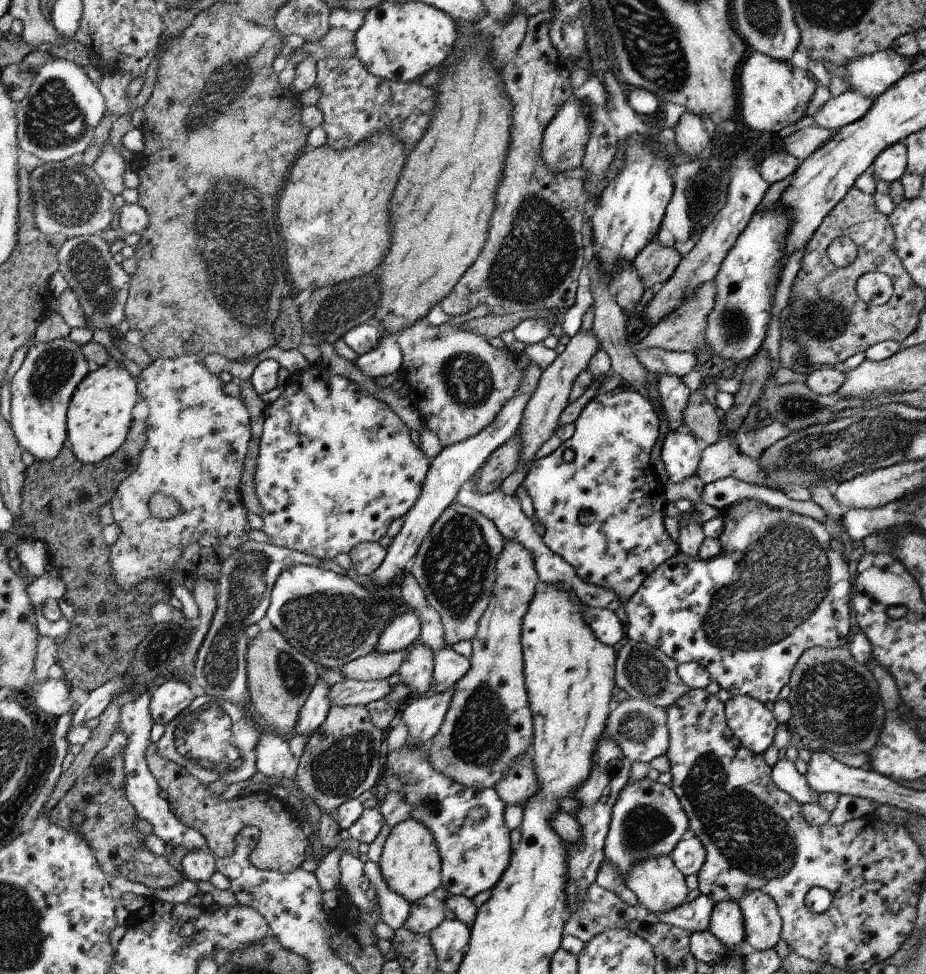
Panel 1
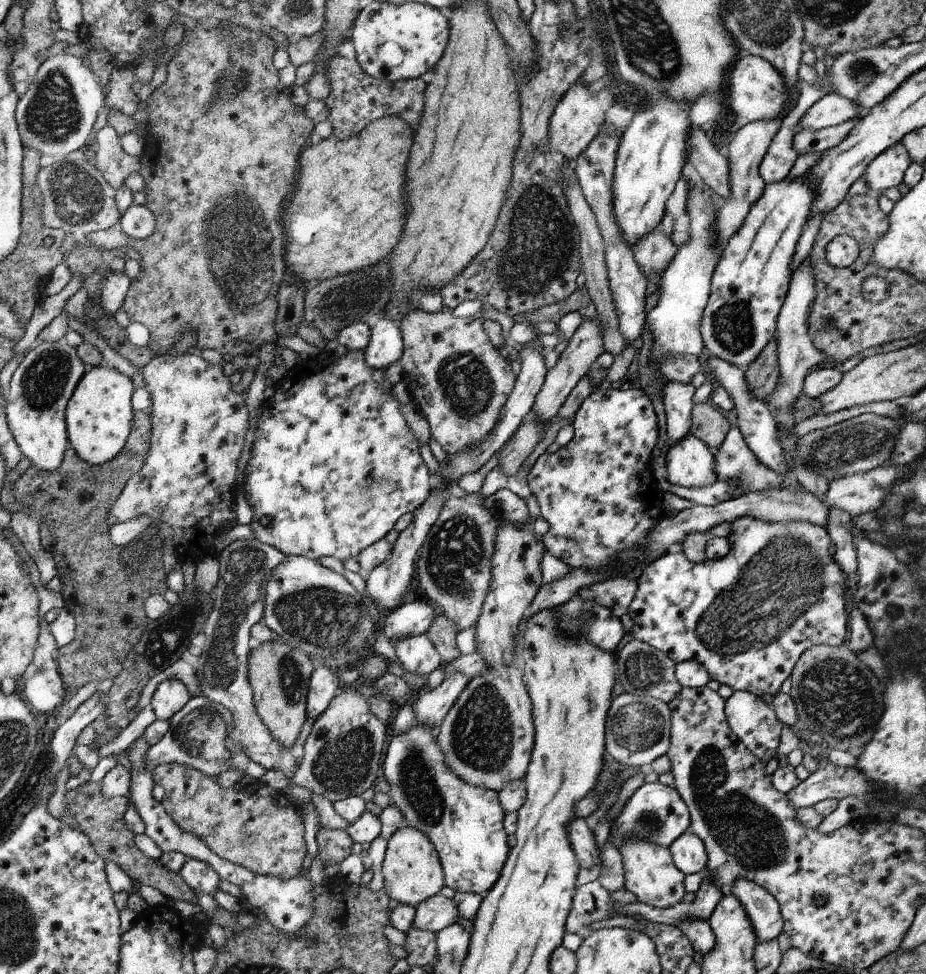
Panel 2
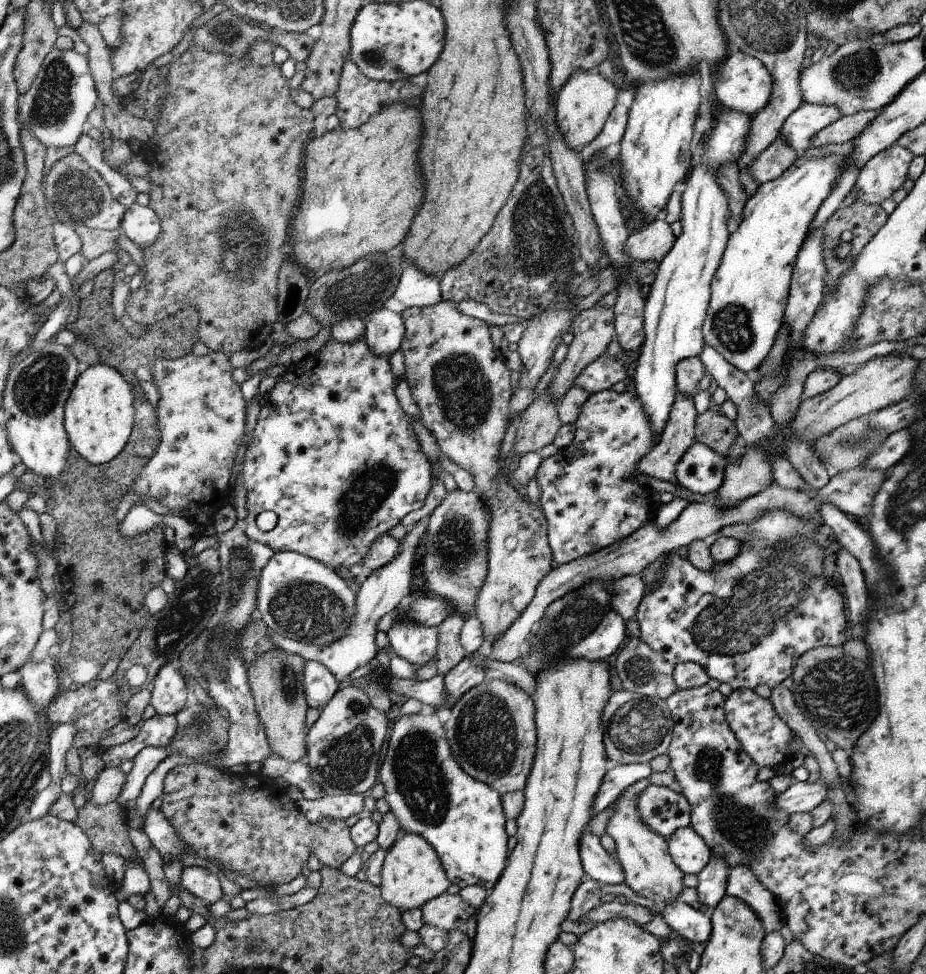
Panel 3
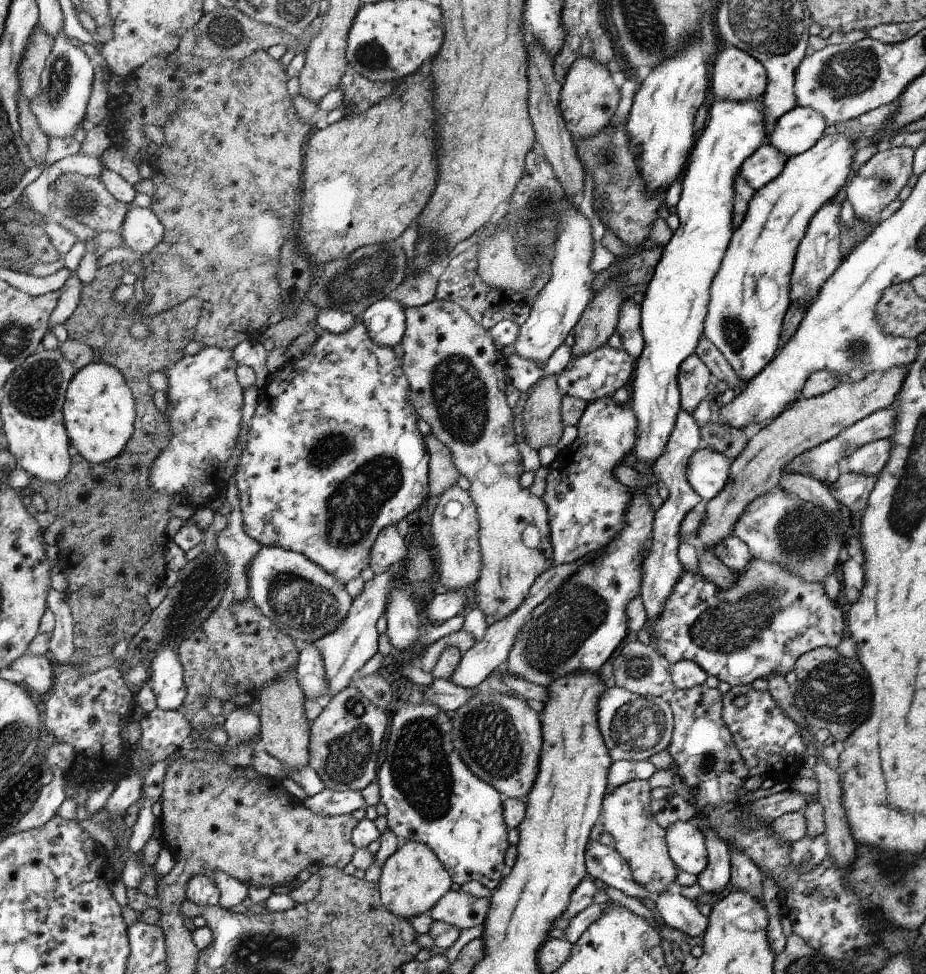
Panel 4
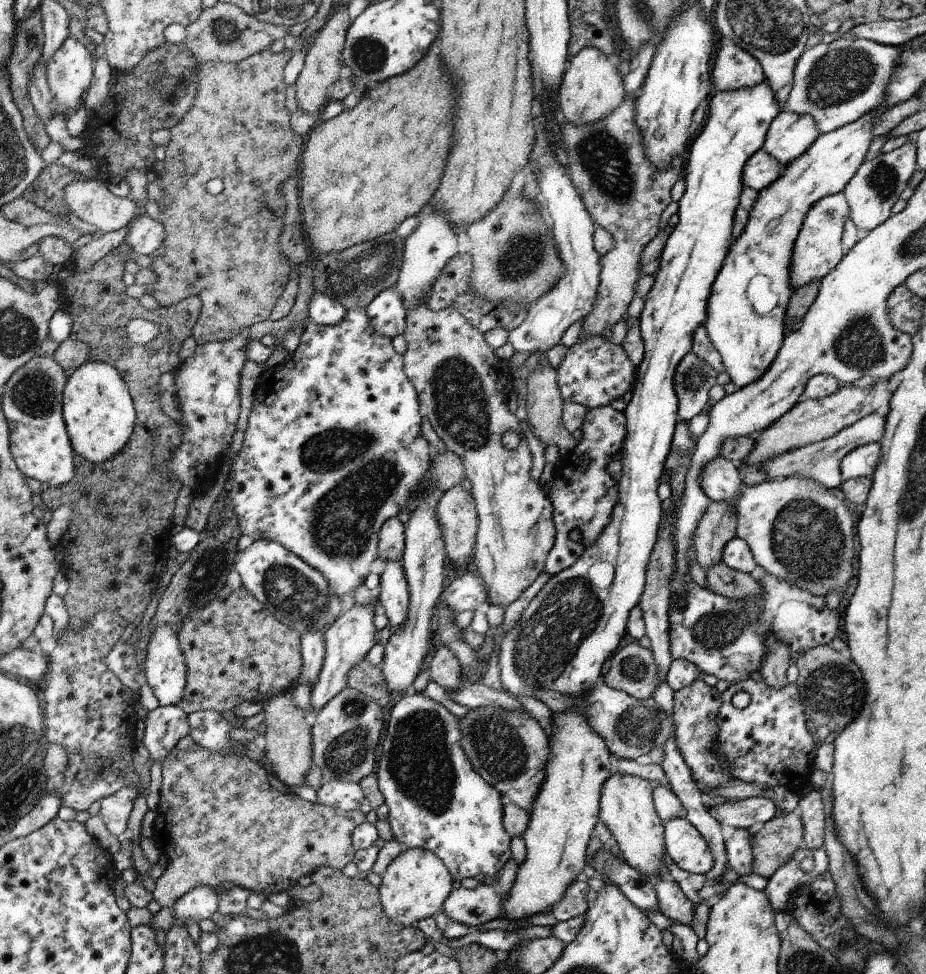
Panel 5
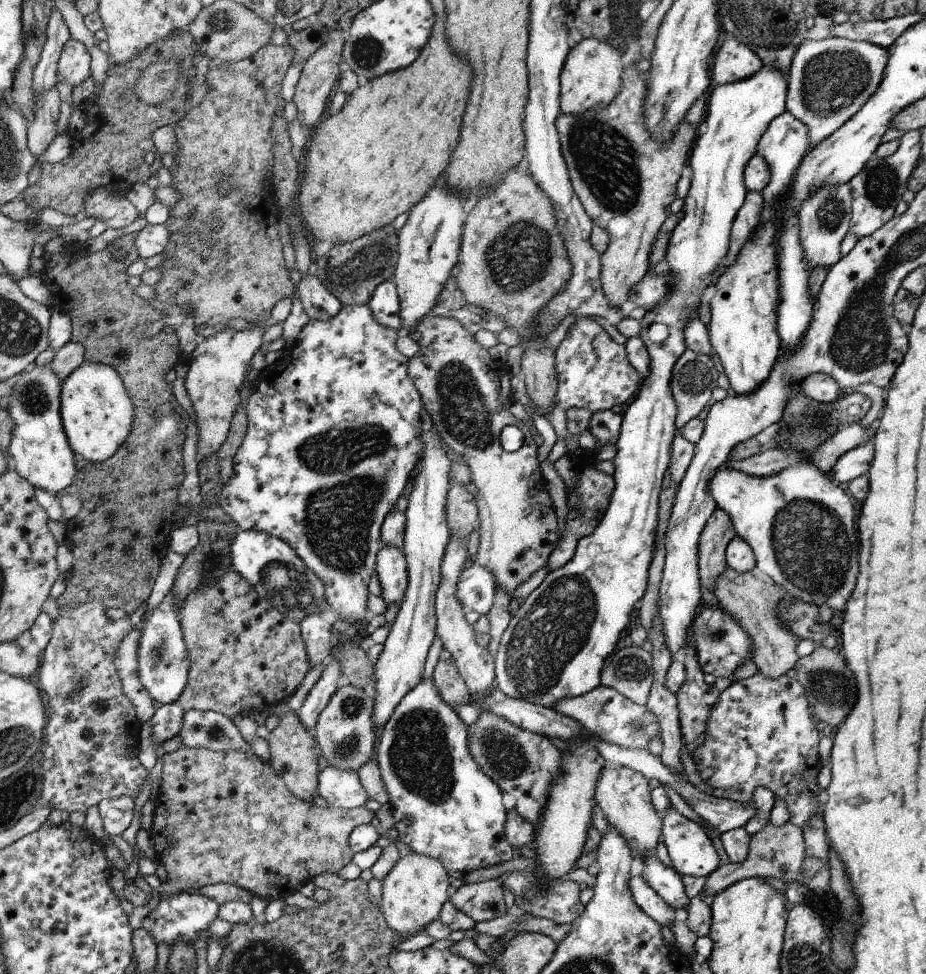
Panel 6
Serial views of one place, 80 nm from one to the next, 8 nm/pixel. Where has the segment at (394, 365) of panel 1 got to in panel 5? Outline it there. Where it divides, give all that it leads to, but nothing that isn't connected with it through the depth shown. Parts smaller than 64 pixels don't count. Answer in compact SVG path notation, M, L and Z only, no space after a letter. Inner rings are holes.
M388 289L365 308L372 326L382 336L396 338L405 330L407 308L396 289Z

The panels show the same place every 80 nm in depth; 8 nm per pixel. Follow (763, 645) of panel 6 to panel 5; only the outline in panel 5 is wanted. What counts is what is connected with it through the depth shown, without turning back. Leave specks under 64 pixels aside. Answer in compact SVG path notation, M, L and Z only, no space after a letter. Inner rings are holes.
M723 560L713 564L705 573L707 587L723 597L752 600L761 595L761 586L750 573L734 570ZM767 635L766 638L769 651L759 672L770 688L781 689L788 684L786 671L790 665L795 664L796 659L791 657L788 645L778 641L773 635Z

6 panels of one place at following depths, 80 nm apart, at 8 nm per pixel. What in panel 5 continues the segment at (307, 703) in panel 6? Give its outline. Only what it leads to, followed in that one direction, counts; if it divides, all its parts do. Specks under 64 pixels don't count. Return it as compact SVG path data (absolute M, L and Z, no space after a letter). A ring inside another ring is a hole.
M354 603L353 607L338 617L324 632L325 657L322 670L319 672L318 682L311 690L312 713L306 713L309 720L313 720L316 712L320 710L331 698L347 687L348 673L364 660L368 651L376 644L376 627L374 616L378 612L370 604Z

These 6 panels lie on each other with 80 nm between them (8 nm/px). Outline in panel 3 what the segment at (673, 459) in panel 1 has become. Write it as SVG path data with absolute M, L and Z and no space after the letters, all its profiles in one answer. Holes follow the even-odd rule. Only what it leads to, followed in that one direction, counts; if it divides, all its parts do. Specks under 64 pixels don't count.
M694 441L675 466L676 480L693 493L717 492L725 479L727 462L704 443Z

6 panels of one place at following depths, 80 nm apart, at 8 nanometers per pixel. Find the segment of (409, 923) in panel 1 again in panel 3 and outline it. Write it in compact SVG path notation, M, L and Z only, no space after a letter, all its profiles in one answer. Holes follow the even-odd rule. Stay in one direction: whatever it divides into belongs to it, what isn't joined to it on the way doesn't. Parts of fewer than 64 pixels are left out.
M444 891L436 899L429 900L422 908L422 918L426 925L449 931L462 929L468 918L476 918L478 909L469 907L459 894Z

